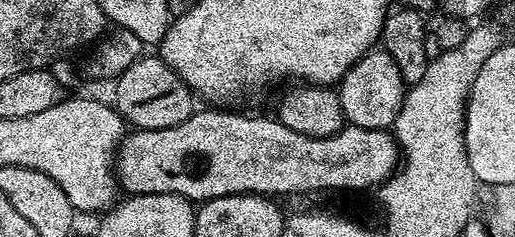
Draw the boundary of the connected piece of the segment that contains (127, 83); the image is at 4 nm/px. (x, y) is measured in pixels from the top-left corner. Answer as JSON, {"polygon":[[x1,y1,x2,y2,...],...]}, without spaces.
{"polygon":[[143,55,124,70,114,85,112,104,122,116,123,122,129,123,134,129,167,129,184,123,184,119,196,112,195,94,186,86,173,71,166,66,161,56]]}

